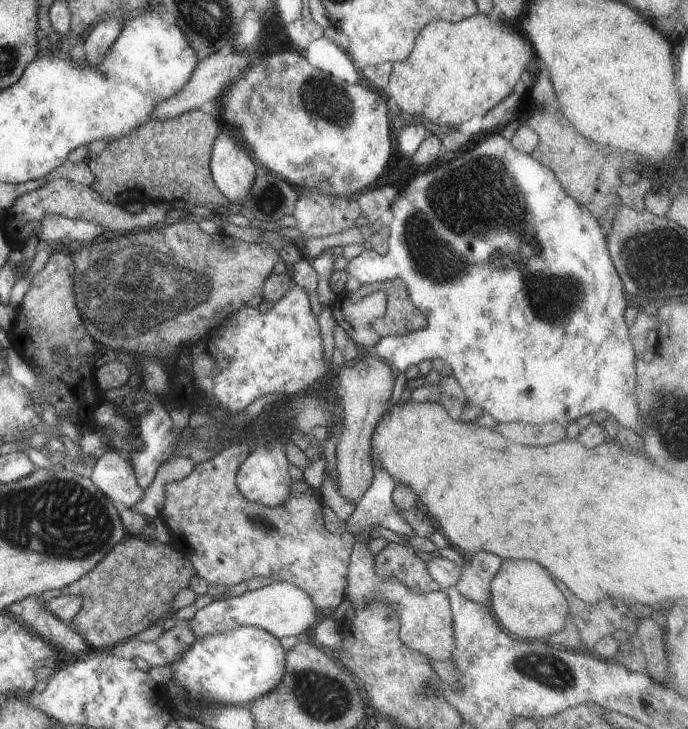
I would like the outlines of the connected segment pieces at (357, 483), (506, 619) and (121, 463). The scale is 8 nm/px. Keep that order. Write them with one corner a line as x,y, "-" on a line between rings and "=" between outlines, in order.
364,352
354,366
336,367
333,370
333,385
340,400
340,430
336,442
336,471
338,472
338,492
357,505
366,494
374,480
374,468
371,459
371,438
380,418
384,416
390,399
395,399
402,383
402,376
394,372
384,360
376,354
=
503,559
498,574
492,580
490,590
491,612
496,622
512,636
547,642
552,634
564,630
566,618
570,616
568,600
560,592
548,570
536,562
=
109,446
106,453
97,460
90,479
118,507
132,508
145,494
145,490
138,486
130,460
122,458
116,449

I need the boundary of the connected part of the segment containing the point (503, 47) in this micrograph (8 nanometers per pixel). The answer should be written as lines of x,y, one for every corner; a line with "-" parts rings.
479,12
455,23
435,20
420,30
412,54
403,61
393,63
385,97
393,98
401,112
422,116
441,126
446,124
446,130
458,128
474,116
488,114
496,104
508,98
534,57
534,49
522,34
507,28
490,15

